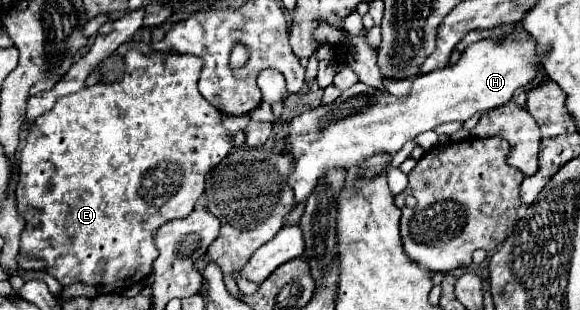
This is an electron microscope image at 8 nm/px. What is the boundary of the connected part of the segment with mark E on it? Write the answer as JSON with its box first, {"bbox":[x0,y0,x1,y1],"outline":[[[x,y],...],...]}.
{"bbox":[18,48,234,288],"outline":[[[132,48],[124,56],[124,74],[122,78],[110,82],[108,86],[98,82],[94,86],[84,86],[80,92],[58,98],[54,108],[48,110],[46,114],[38,116],[34,124],[28,128],[28,136],[24,140],[24,146],[20,150],[20,162],[18,162],[18,210],[26,220],[26,228],[22,232],[20,240],[20,250],[42,258],[46,262],[46,272],[52,274],[62,286],[74,284],[74,282],[84,282],[90,286],[100,286],[100,284],[112,284],[118,288],[136,284],[144,280],[152,272],[152,264],[158,258],[158,250],[154,246],[154,234],[156,230],[174,218],[186,218],[196,208],[196,202],[200,200],[204,192],[204,182],[210,170],[228,156],[228,152],[234,148],[234,138],[232,134],[222,126],[220,112],[206,102],[200,92],[198,92],[198,78],[202,72],[202,58],[190,56],[190,54],[176,54],[176,52],[150,52],[142,54],[140,50]]]}

